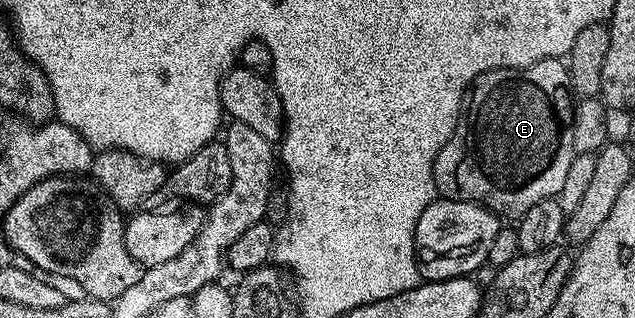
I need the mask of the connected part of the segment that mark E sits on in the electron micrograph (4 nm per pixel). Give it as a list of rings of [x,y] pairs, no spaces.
[[[558,58],[541,60],[527,68],[497,68],[477,76],[470,83],[452,138],[438,152],[434,163],[435,189],[454,200],[450,202],[481,206],[513,218],[523,216],[536,202],[557,197],[576,155],[572,146],[575,101],[570,96],[570,70]]]

